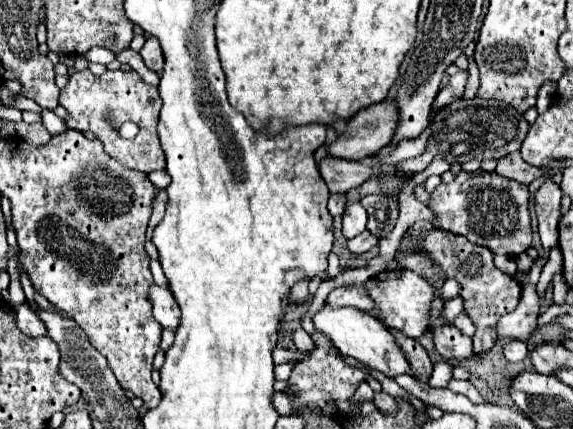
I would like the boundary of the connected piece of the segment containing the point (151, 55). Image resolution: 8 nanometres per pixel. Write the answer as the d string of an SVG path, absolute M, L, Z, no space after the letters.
M152 36L146 38L146 44L144 44L144 48L140 50L140 56L144 58L144 62L146 62L146 66L148 66L150 70L154 70L154 72L158 72L158 74L162 72L164 56L162 56L160 42L158 42L156 38L152 38Z

